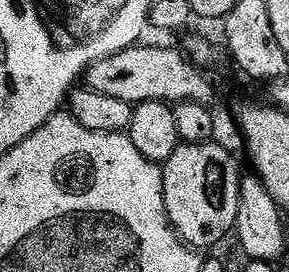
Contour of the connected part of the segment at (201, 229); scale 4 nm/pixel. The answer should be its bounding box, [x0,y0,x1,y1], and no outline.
[162,141,244,252]

